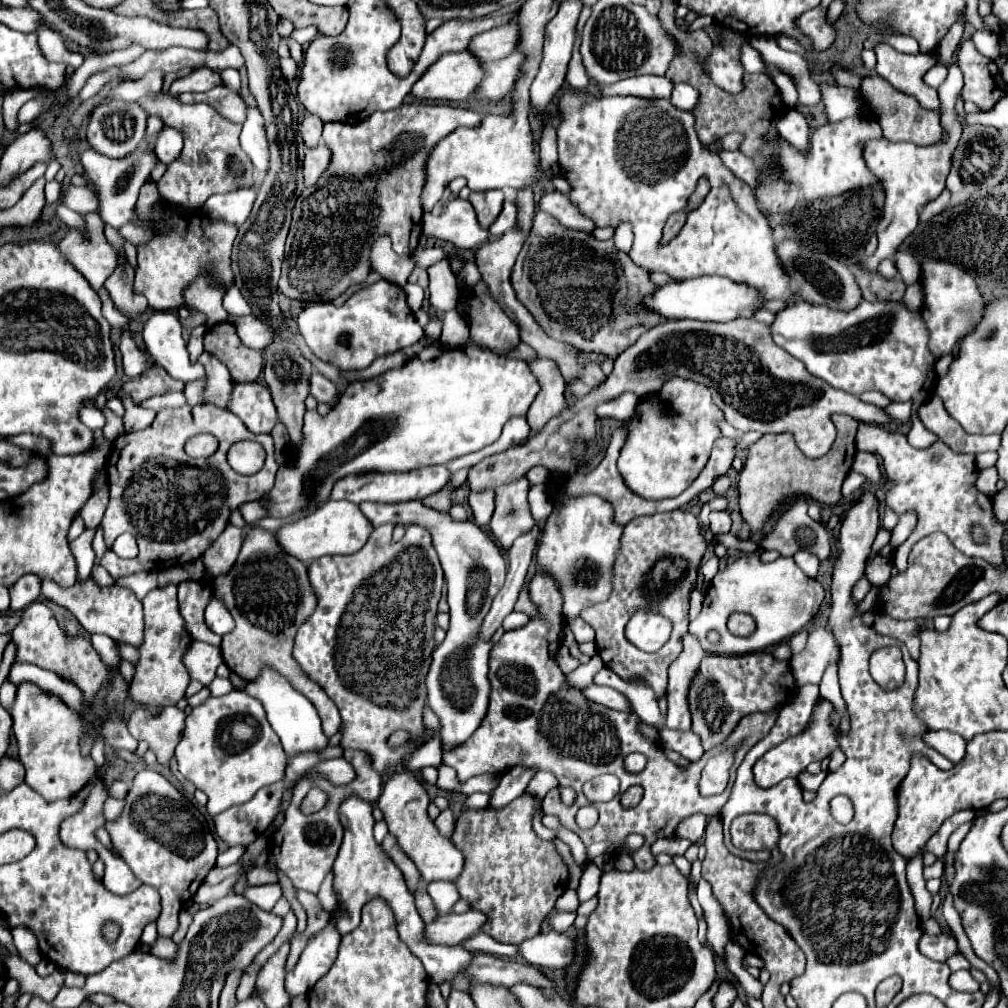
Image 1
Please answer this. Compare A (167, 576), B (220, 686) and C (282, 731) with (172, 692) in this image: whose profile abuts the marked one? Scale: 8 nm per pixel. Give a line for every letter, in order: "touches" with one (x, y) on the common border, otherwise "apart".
A: touches (168, 584)
B: apart
C: apart

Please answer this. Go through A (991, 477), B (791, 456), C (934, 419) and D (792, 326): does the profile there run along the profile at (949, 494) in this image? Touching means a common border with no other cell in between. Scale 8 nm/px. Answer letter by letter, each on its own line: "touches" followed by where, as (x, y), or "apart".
A: touches (979, 489)
B: touches (855, 435)
C: touches (953, 449)
D: touches (918, 448)

